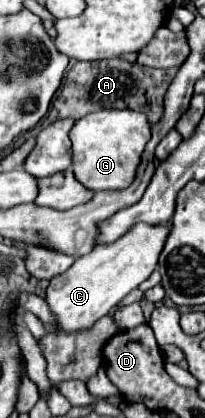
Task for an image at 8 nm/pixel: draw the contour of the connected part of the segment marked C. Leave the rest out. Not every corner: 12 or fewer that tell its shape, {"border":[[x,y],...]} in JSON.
{"border":[[138,224],[46,288],[62,332],[90,330],[156,270],[168,226]]}

